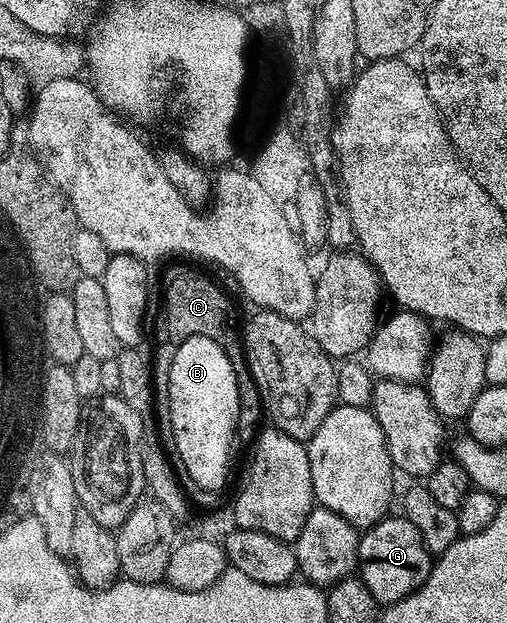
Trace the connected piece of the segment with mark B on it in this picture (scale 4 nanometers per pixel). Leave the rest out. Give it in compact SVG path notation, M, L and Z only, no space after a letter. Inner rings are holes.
M194 336L180 342L173 349L171 373L168 374L168 398L171 400L173 451L178 451L182 472L190 476L195 486L217 494L230 476L230 447L236 444L235 428L238 420L238 383L228 354L207 336Z

